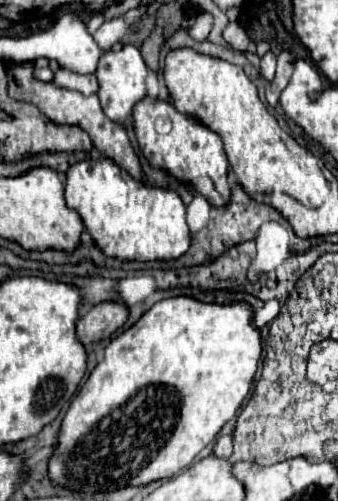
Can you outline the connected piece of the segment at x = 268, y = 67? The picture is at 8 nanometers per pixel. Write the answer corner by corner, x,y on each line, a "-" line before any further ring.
270,50
262,56
262,62
260,62
260,74
264,80
272,80
274,78
274,70
276,70
276,54

